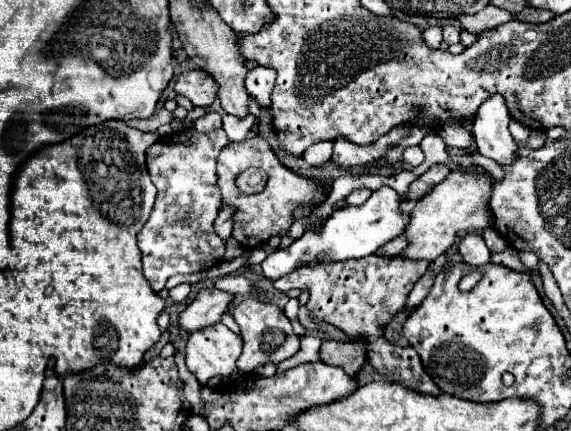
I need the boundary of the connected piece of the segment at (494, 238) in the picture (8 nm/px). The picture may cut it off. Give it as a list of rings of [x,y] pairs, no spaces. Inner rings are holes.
[[[485,228],[481,236],[483,236],[485,244],[489,246],[489,250],[493,250],[493,252],[501,252],[507,248],[507,242],[503,240],[503,236],[495,228]]]

